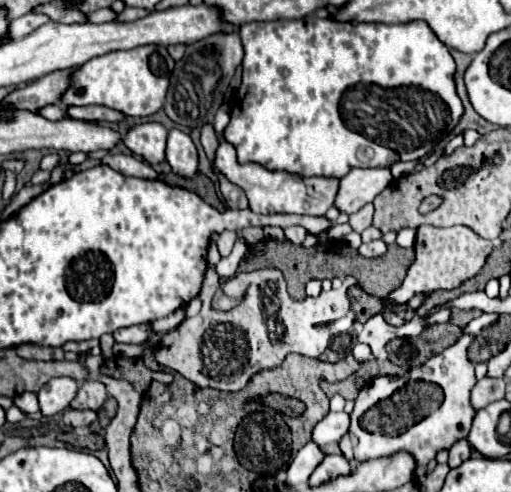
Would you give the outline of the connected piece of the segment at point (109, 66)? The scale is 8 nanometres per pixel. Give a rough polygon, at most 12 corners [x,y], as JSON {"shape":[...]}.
{"shape":[[155,45],[93,57],[63,105],[129,117],[163,107],[169,79],[151,71]]}

